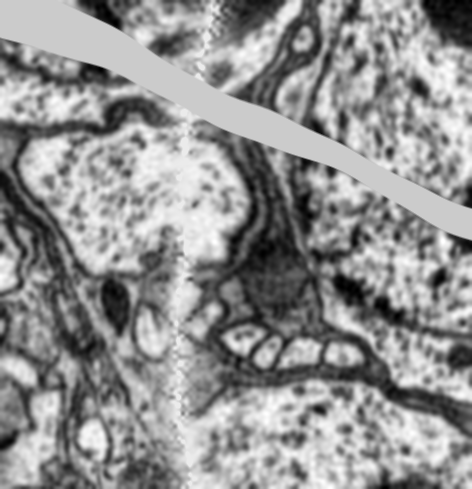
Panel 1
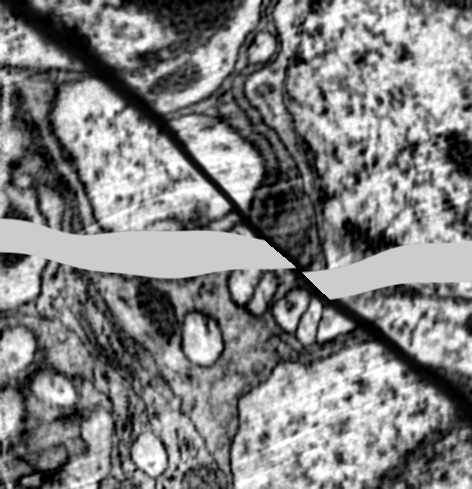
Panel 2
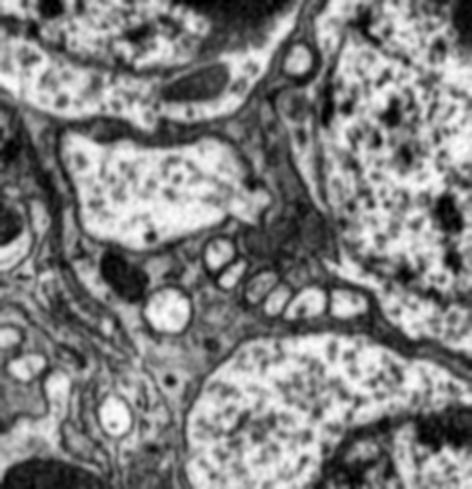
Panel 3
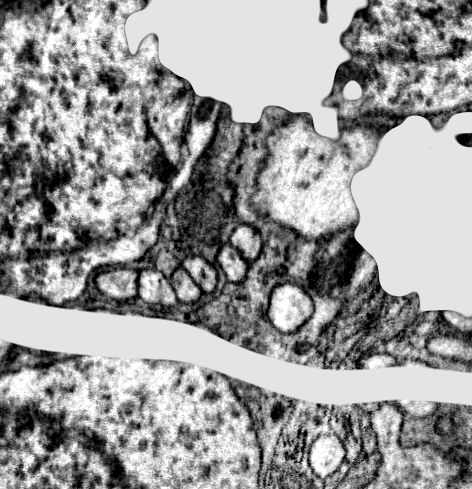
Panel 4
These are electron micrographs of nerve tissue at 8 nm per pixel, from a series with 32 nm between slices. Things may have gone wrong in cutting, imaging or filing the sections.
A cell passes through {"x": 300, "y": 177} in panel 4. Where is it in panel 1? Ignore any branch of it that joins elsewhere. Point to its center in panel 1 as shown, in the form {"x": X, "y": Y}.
{"x": 131, "y": 192}

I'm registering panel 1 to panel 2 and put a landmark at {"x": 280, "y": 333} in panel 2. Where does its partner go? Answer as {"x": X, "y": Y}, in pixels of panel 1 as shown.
{"x": 229, "y": 356}

